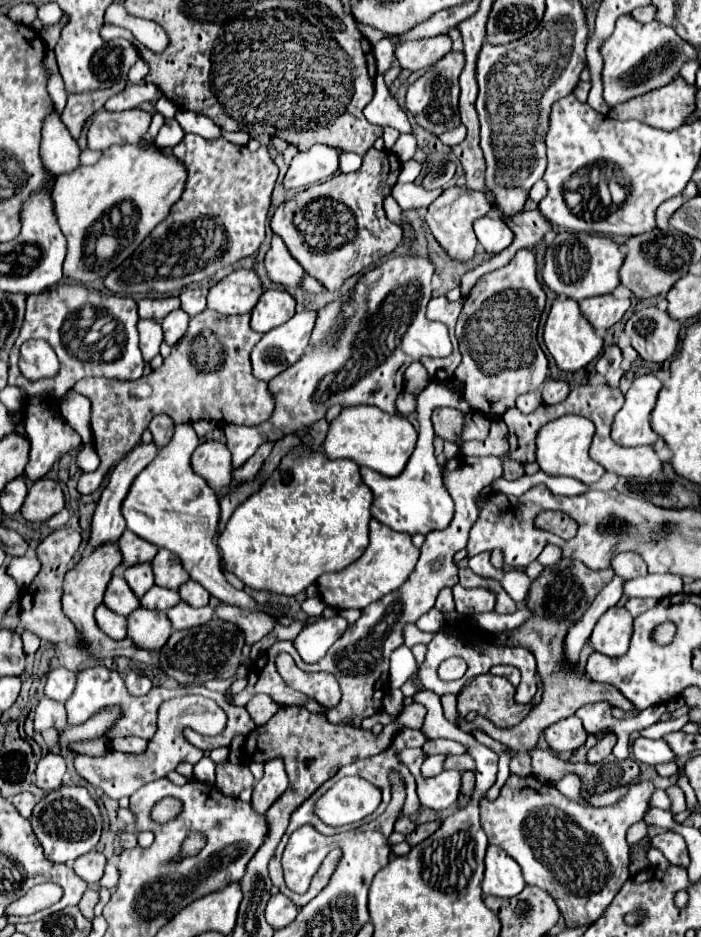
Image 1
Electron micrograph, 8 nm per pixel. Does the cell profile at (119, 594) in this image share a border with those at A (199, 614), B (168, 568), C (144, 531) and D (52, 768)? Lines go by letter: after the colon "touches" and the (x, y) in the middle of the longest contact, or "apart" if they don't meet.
A: apart
B: apart
C: apart
D: apart

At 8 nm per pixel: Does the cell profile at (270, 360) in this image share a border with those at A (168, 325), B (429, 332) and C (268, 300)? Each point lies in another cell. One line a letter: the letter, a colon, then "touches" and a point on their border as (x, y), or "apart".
A: apart
B: touches (290, 366)
C: touches (279, 324)

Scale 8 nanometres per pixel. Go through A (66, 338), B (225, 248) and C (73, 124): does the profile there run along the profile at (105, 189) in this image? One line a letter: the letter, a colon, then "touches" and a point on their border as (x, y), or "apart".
A: touches (79, 283)
B: touches (168, 213)
C: apart

